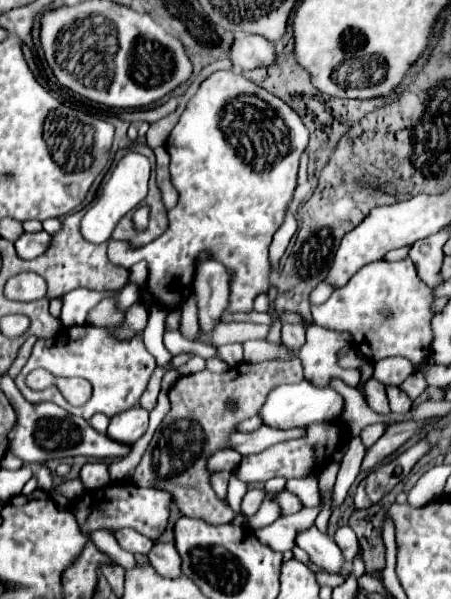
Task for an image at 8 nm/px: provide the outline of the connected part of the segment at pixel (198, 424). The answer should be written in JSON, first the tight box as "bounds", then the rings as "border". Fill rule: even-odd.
{"bounds":[131,357,303,525],"border":[[[297,357],[289,361],[275,359],[261,363],[241,363],[221,375],[205,369],[195,375],[179,377],[169,391],[171,411],[157,427],[145,455],[131,475],[133,483],[137,487],[157,487],[161,491],[167,491],[171,495],[171,501],[187,517],[201,517],[213,525],[231,523],[237,513],[229,507],[229,503],[221,501],[215,495],[211,487],[213,471],[207,469],[207,459],[215,451],[229,449],[229,435],[237,433],[237,423],[257,415],[273,387],[299,383],[301,379],[303,367]],[[227,399],[239,401],[239,409],[235,409],[235,413],[227,413]]]}

